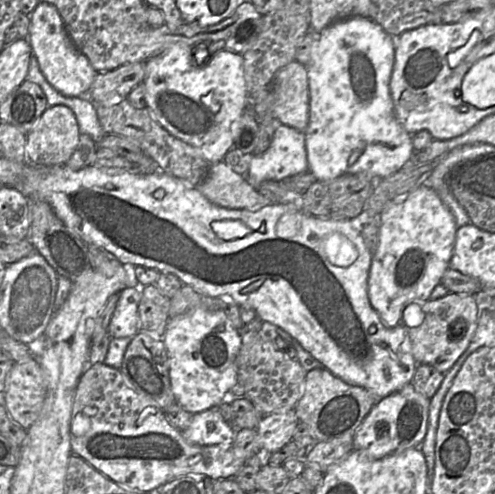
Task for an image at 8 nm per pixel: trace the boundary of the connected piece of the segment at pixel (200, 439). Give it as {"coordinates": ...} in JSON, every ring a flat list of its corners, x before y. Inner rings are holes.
{"coordinates":[[206,410,193,414,191,423,182,431,184,439,192,445,233,445,236,430,217,411]]}

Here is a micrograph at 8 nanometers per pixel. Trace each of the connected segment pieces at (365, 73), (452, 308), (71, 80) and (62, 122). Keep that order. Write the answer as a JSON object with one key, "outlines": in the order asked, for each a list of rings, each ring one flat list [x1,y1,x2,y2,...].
{"outlines":[[[354,16,334,22,318,37,307,65,309,122,305,136,308,171,317,181,350,173,368,173,380,179,398,170,414,153,412,135,397,121,389,82,395,59,395,37,368,17]],[[448,292,445,296,424,303,411,303,423,310,423,320,417,326,411,326,401,320,409,336,410,352,417,364,429,364,445,374,467,349,475,332,479,308,474,295,459,295]],[[40,2,27,16,30,18,28,41,47,81,65,96,87,96,97,71,69,38,57,8,47,2]],[[48,106,26,136,26,162,45,166,66,164,78,145,79,136,78,122,70,108]]]}

